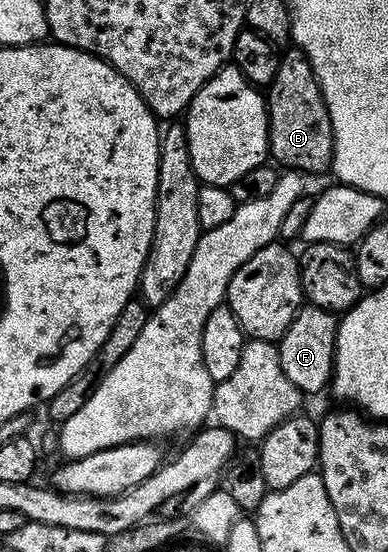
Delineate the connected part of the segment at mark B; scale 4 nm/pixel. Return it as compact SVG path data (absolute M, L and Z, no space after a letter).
M290 49L282 54L279 73L267 88L267 106L270 156L285 169L328 172L333 165L333 126L317 75L303 52Z

